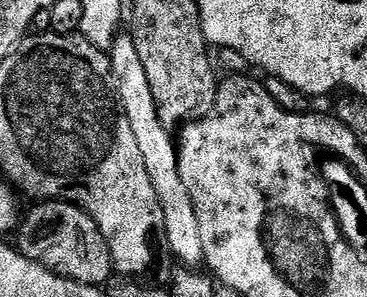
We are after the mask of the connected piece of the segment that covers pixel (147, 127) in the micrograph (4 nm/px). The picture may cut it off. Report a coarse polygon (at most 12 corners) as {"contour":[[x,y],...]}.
{"contour":[[138,45],[106,51],[116,101],[162,207],[164,243],[204,263],[198,217],[177,140],[162,125]]}

